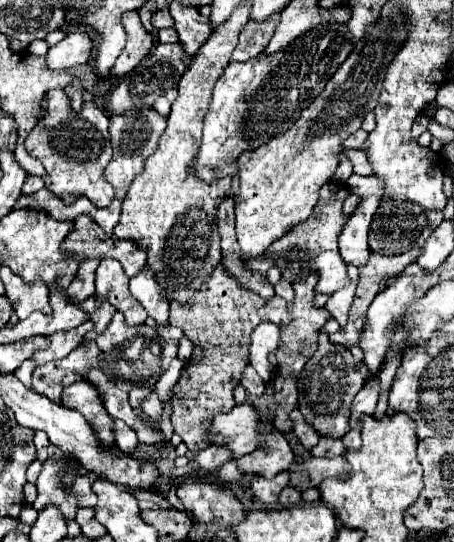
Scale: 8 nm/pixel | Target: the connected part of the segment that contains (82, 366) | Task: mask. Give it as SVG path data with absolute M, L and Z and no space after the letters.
M84 341L68 357L38 365L32 375L32 389L60 403L64 387L82 381L90 369L100 367L98 353L94 341Z

